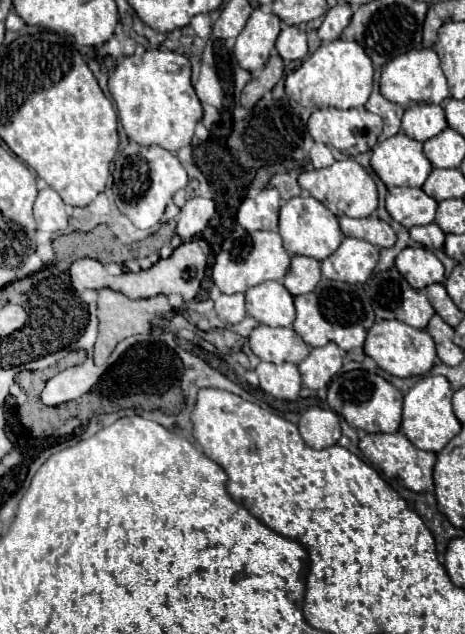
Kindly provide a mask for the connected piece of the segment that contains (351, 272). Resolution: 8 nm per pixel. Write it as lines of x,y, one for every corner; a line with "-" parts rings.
346,237
342,245
322,261
322,275
326,279
344,283
366,283
378,263
378,247
364,239

